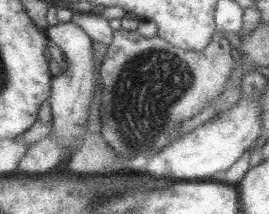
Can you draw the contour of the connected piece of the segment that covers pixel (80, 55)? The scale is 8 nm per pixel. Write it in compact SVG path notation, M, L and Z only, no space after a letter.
M71 20L48 26L45 32L47 37L61 48L67 62L66 69L51 79L49 106L52 112L51 137L55 137L57 143L61 143L61 147L67 151L68 159L70 159L84 143L88 113L90 113L94 90L97 87L96 73L94 72L93 39Z

